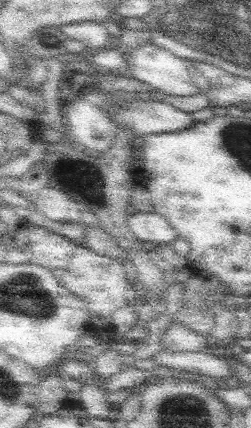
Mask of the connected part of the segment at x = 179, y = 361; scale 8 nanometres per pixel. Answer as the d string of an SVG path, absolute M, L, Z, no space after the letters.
M161 347L152 359L156 359L160 365L172 370L178 370L189 374L198 373L209 379L226 380L232 382L233 366L224 357L218 357L213 348L198 352L171 352Z

